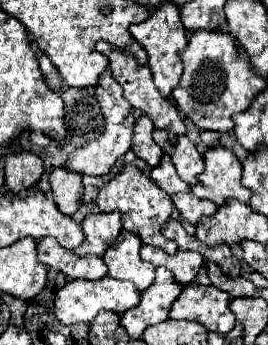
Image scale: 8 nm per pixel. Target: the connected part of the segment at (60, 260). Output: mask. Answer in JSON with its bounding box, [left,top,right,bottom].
[37,238,107,280]

